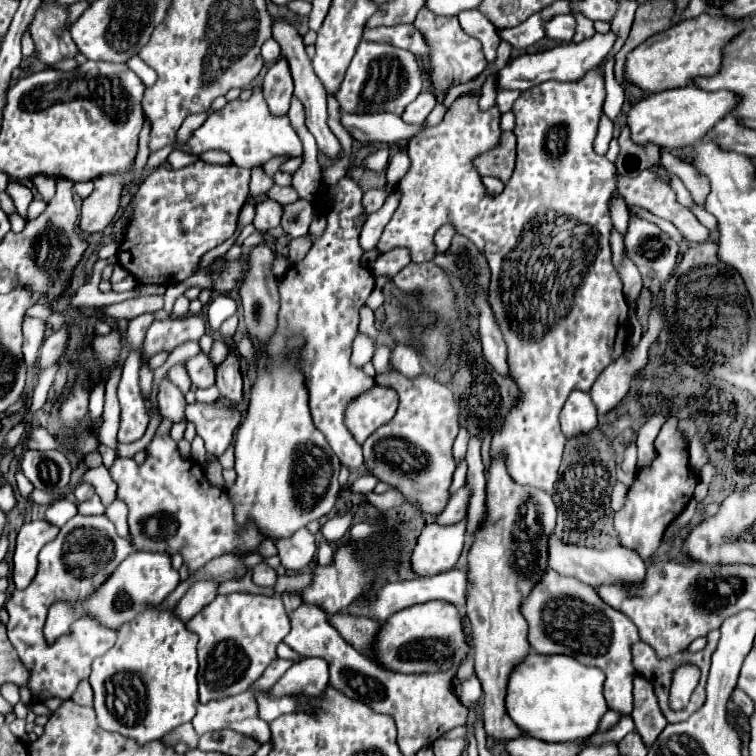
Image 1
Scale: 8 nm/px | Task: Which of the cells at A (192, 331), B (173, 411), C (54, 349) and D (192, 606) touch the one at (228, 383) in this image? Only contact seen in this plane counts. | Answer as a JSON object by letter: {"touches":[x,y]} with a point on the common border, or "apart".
{"A":"apart","B":"apart","C":"apart","D":"apart"}

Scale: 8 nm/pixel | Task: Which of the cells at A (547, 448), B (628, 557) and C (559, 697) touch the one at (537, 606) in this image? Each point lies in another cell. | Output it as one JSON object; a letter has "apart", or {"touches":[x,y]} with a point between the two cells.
{"A":"apart","B":{"touches":[571,576]},"C":{"touches":[581,663]}}

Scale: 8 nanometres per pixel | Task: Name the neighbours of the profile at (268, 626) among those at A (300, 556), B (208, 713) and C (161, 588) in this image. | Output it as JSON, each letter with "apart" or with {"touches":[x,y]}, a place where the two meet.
{"A":"apart","B":{"touches":[225,697]},"C":"apart"}

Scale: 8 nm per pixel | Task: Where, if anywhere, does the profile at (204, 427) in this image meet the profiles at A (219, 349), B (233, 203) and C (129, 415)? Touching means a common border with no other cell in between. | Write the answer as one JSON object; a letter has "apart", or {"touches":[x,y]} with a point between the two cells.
{"A":"apart","B":"apart","C":"apart"}

